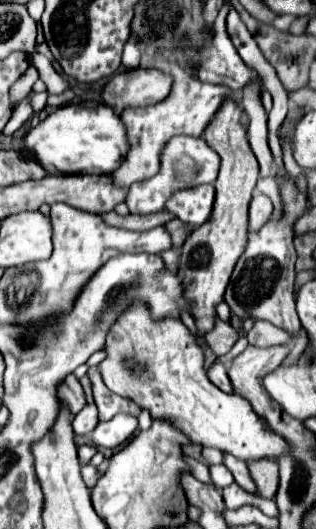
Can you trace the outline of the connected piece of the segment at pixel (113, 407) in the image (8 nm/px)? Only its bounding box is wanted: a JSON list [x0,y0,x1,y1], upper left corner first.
[88,366,140,420]

